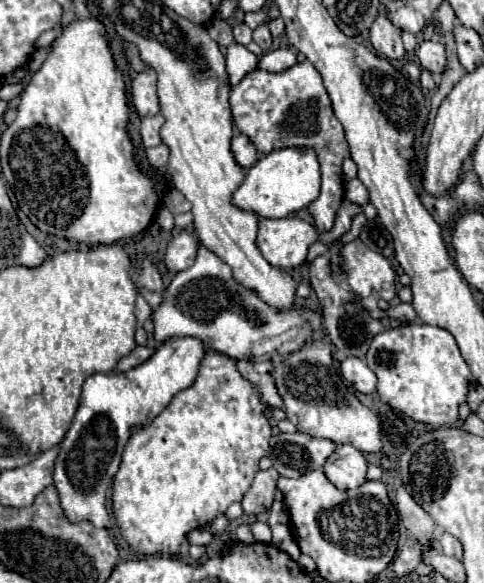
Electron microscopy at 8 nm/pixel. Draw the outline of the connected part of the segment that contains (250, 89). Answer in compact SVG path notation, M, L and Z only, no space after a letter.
M306 61L298 63L284 73L268 73L254 69L248 73L230 93L232 119L236 127L252 139L260 153L270 153L280 147L312 147L318 151L322 167L322 189L320 197L308 205L318 231L330 231L334 225L336 209L340 207L344 195L342 179L342 159L350 155L348 143L344 139L342 125L332 113L328 93L322 85L320 73Z

